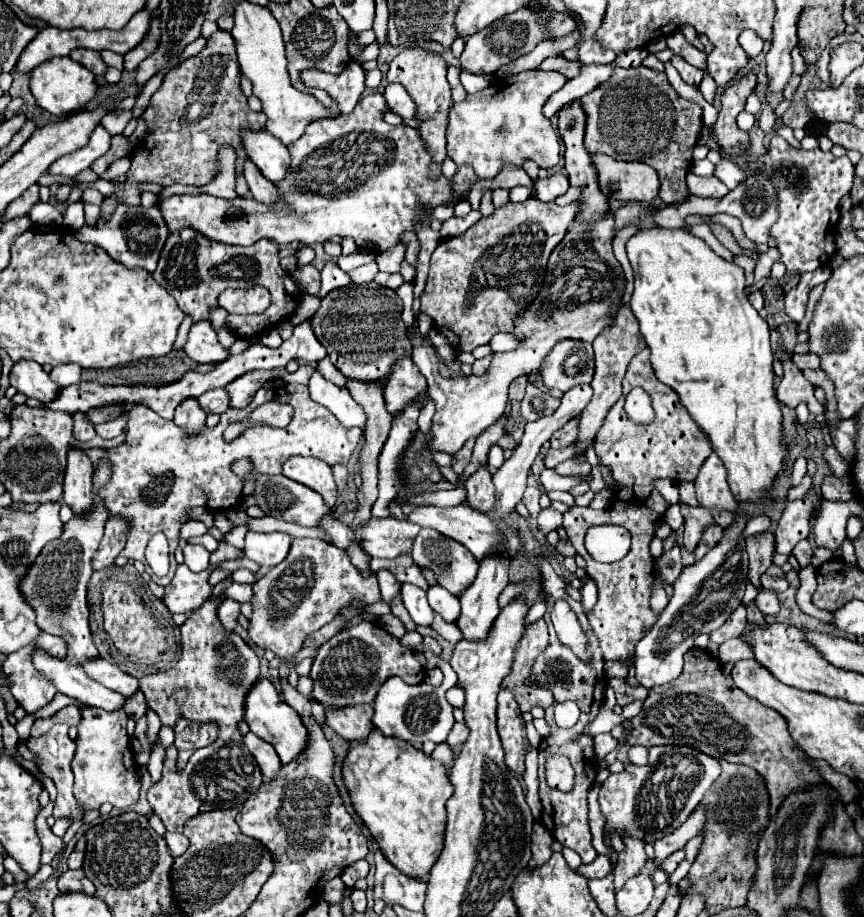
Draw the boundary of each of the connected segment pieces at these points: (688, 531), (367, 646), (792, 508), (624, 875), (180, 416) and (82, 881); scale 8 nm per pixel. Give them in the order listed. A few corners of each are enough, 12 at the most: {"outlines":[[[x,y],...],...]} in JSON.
{"outlines":[[[679,502],[685,518],[683,544],[695,550],[713,522],[709,510]],[[361,622],[319,648],[313,698],[371,704],[389,676],[425,668],[379,624]],[[811,490],[785,508],[775,530],[775,554],[789,554],[811,532],[821,496]],[[627,840],[615,866],[615,890],[641,874],[643,842]],[[185,398],[177,406],[173,422],[199,432],[207,412],[197,398]],[[83,870],[59,876],[59,892],[79,890],[95,894],[95,886]]]}

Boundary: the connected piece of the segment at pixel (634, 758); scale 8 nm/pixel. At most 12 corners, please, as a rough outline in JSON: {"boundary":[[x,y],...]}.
{"boundary":[[631,746],[627,756],[633,764],[647,762],[645,746]]}

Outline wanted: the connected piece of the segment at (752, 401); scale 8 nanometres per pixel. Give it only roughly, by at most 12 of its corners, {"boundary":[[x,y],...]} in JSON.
{"boundary":[[687,228],[627,242],[669,384],[761,502],[785,456],[769,324]]}

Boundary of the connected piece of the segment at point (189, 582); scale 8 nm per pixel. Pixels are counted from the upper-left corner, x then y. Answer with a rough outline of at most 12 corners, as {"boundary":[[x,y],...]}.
{"boundary":[[179,564],[165,586],[171,614],[197,610],[211,596],[209,570],[195,574]]}

